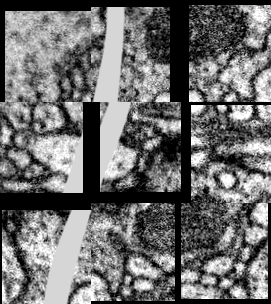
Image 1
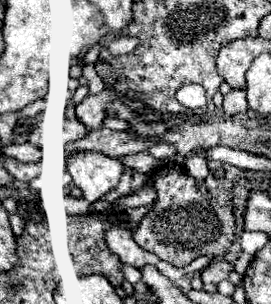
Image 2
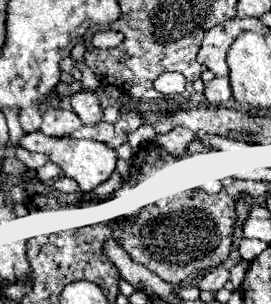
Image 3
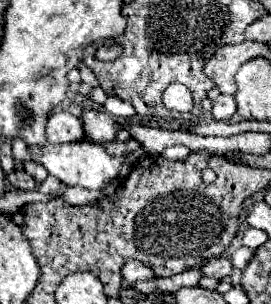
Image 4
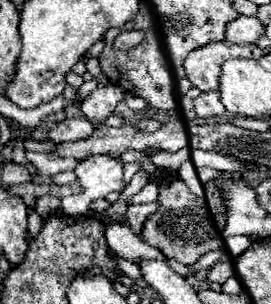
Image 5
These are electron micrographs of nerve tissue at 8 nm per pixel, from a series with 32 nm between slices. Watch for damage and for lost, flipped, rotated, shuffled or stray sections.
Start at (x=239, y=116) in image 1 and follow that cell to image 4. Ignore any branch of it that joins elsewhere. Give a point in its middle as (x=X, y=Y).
(x=224, y=107)

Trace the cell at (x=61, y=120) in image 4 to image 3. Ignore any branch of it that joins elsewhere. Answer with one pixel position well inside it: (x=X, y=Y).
(x=56, y=123)

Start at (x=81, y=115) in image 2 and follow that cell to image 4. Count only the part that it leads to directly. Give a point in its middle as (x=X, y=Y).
(x=99, y=127)

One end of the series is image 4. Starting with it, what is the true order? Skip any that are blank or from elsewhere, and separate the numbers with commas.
4, 1, 3, 2, 5

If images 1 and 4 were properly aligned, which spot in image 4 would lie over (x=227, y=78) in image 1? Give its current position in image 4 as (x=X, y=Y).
(x=209, y=71)

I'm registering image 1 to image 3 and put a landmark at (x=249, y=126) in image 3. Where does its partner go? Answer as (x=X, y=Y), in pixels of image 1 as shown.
(x=270, y=139)

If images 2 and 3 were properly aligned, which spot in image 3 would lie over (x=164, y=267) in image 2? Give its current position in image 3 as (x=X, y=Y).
(x=158, y=281)

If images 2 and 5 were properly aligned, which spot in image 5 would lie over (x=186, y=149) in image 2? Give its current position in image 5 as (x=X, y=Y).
(x=179, y=148)

